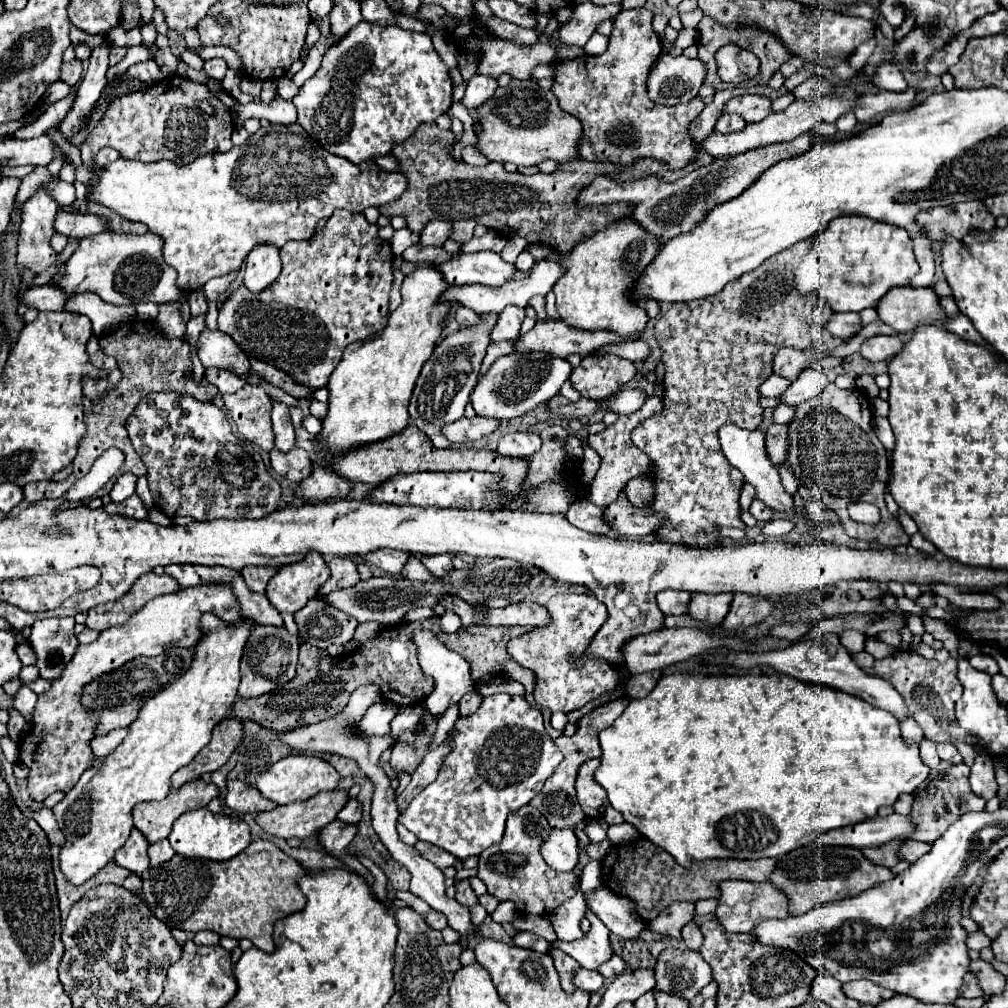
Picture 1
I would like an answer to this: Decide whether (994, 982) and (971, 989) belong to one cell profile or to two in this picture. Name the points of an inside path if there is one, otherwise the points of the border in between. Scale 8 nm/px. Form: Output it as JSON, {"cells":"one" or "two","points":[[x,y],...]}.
{"cells":"two","points":[[969,971],[973,971],[978,976],[980,987],[982,988],[984,995]]}

